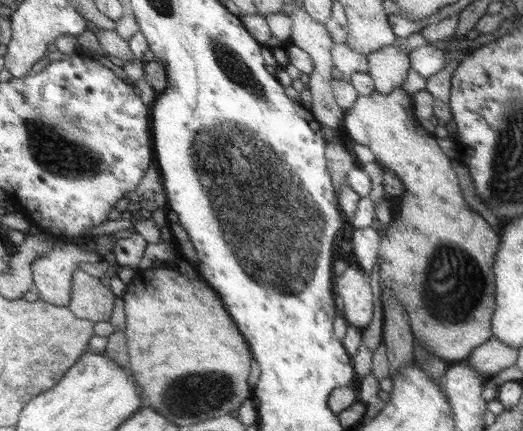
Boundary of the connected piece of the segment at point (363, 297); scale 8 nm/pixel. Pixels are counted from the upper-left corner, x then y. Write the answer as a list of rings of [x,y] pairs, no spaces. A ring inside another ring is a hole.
[[[346,267],[345,270],[333,280],[333,290],[342,300],[343,319],[348,325],[363,330],[371,322],[372,314],[372,290],[366,282],[366,274],[353,267]]]

